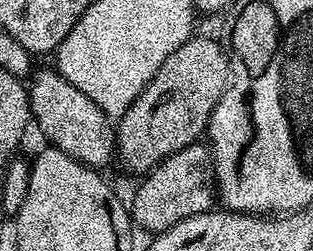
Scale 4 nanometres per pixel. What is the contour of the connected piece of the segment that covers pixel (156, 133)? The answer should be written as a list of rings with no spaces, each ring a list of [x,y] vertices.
[[[194,35],[159,67],[150,84],[115,124],[116,159],[129,172],[148,174],[171,154],[198,143],[206,135],[213,108],[229,87],[229,53],[217,40]]]

